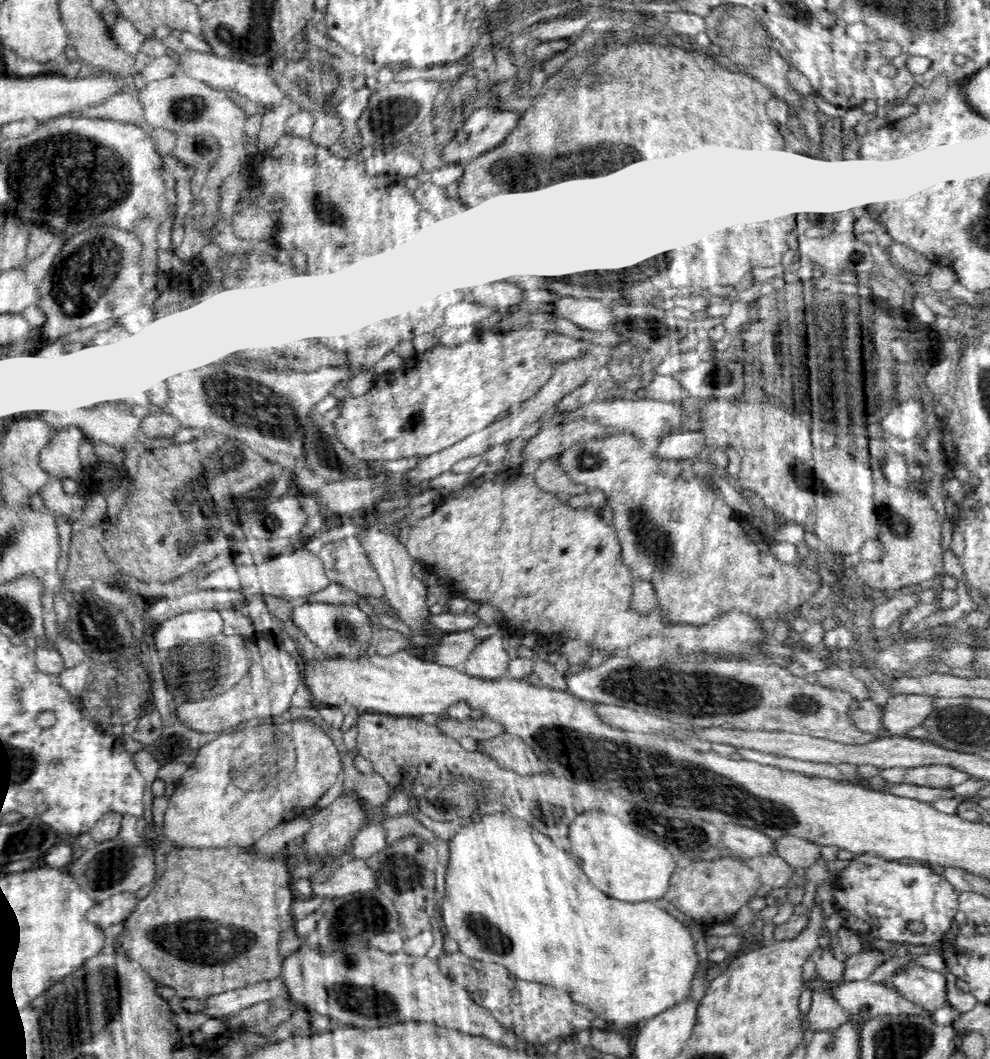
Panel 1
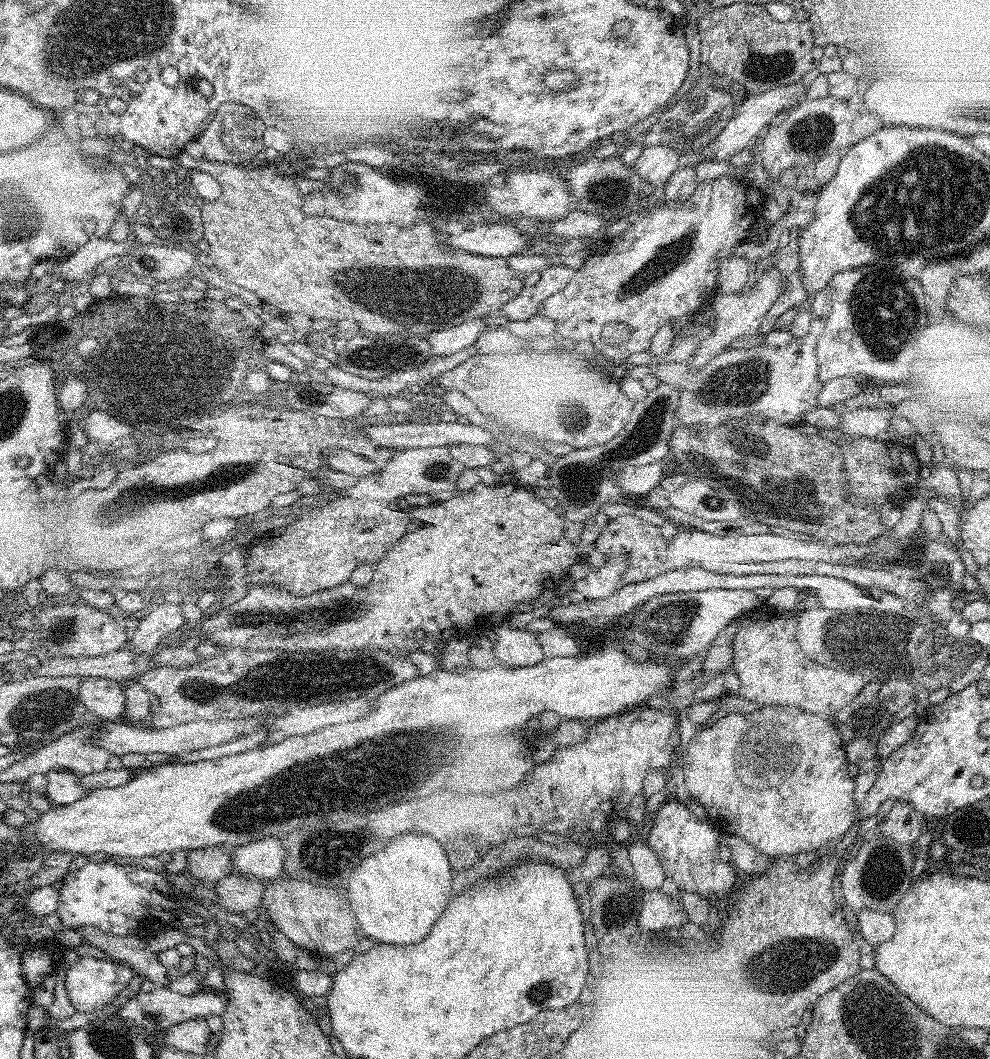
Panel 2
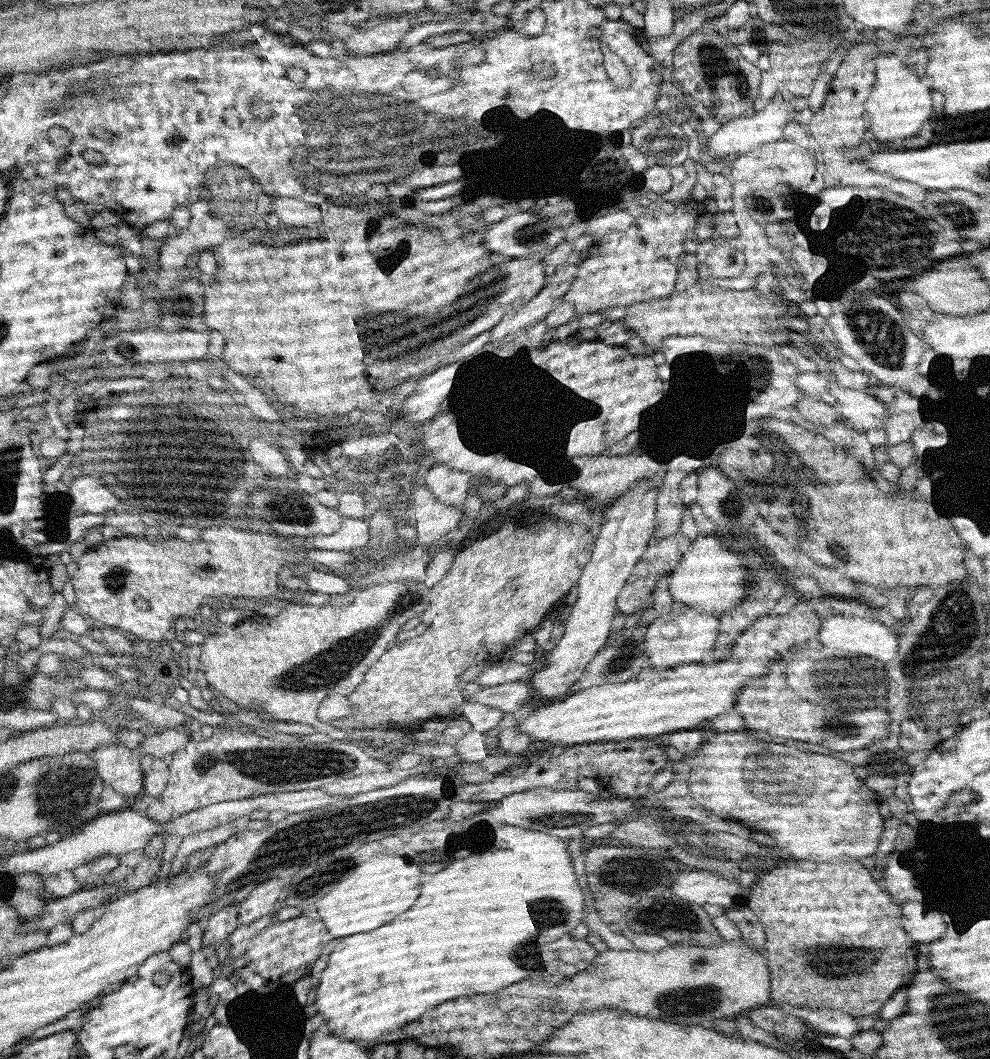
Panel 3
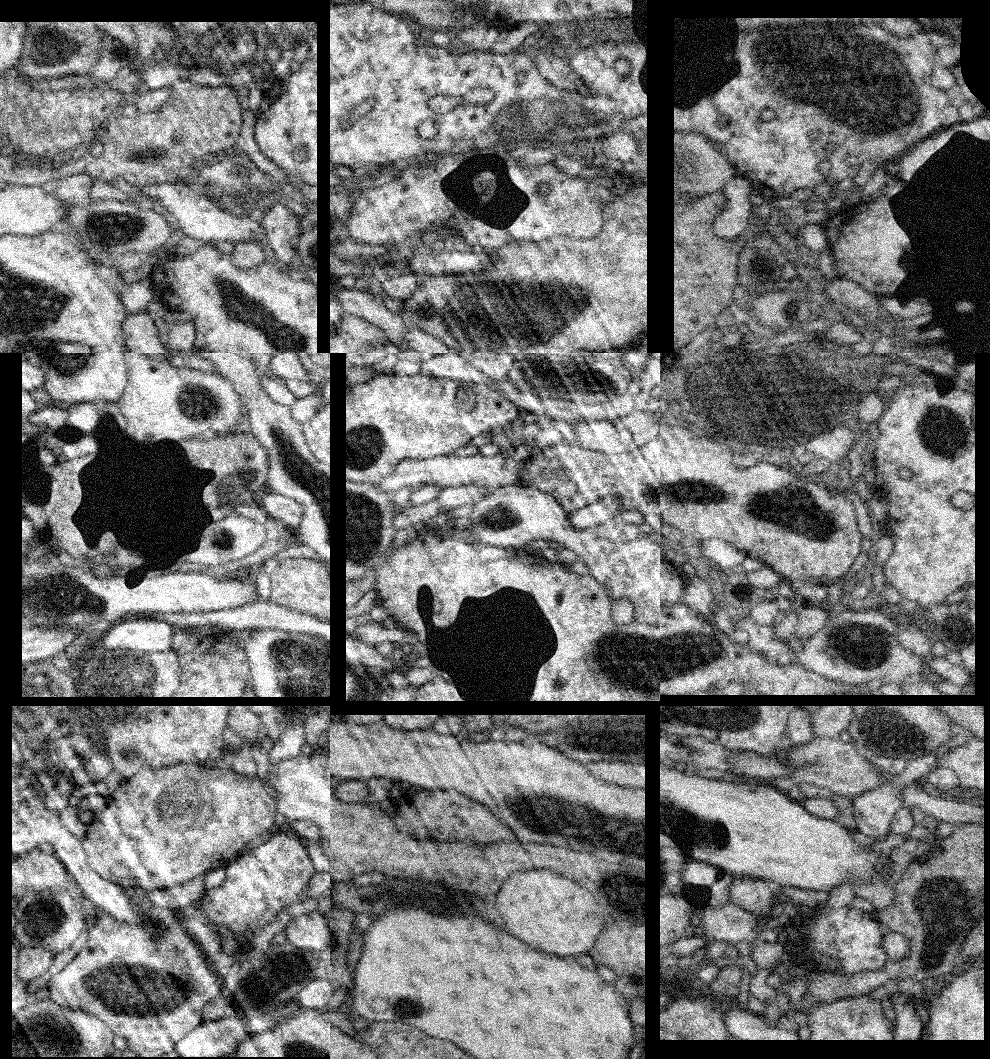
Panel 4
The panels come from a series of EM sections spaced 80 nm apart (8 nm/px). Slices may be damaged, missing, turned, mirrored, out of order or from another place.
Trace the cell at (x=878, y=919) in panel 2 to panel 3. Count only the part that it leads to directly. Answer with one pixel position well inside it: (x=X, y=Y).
(x=924, y=924)

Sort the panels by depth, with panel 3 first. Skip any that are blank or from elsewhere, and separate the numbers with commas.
3, 1, 2, 4

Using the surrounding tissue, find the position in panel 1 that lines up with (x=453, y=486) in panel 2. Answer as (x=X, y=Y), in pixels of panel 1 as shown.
(x=550, y=482)

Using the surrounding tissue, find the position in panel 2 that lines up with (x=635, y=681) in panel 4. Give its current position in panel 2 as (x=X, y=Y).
(x=341, y=630)

